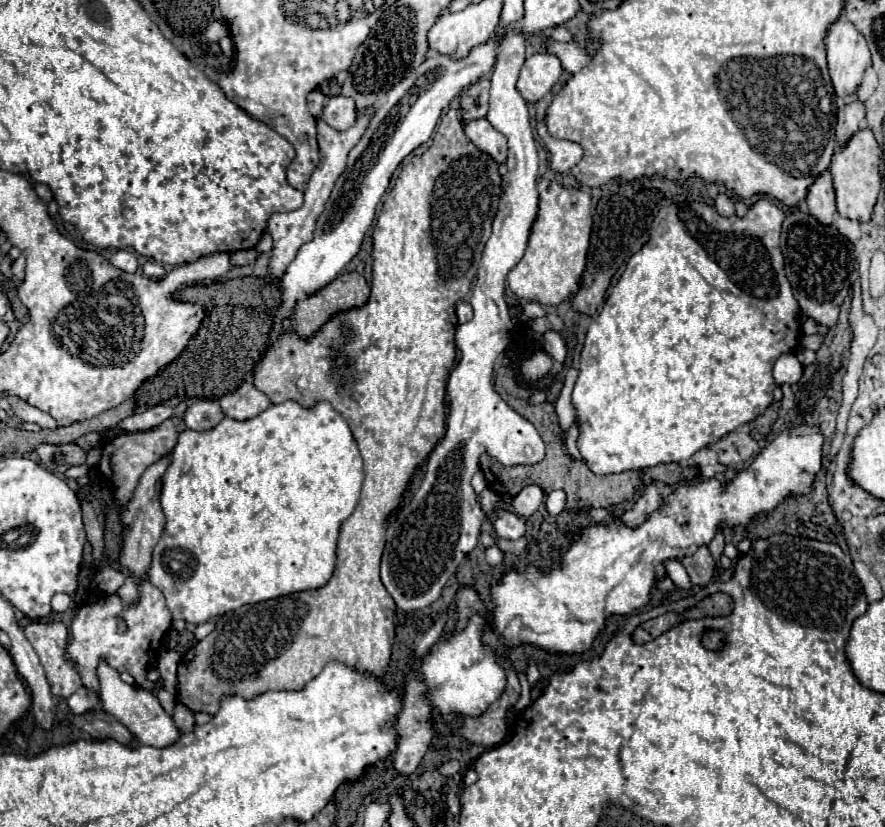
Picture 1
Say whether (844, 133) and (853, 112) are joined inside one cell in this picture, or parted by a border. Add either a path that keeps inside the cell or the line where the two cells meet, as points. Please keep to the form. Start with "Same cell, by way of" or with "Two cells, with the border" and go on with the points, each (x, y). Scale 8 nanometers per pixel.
Same cell, by way of (850, 123)

